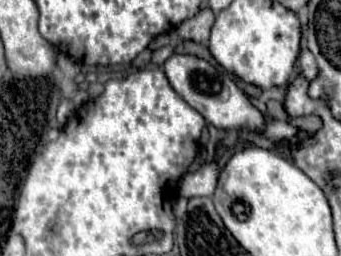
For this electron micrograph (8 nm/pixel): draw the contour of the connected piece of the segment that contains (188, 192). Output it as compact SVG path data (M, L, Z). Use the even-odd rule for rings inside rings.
M207 162L197 172L193 172L193 174L189 172L189 174L183 176L179 194L185 196L185 198L193 198L193 196L213 196L217 178L219 178L217 164L215 162Z

